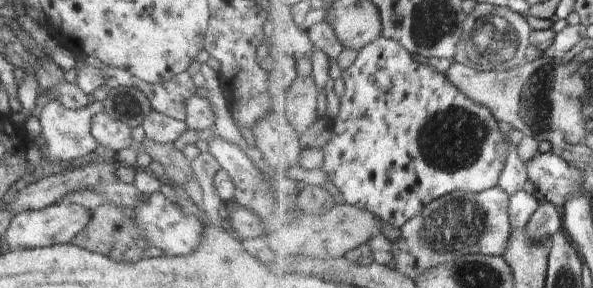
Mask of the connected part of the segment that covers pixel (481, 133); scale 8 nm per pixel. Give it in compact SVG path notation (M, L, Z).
M382 35L374 42L371 42L360 52L354 64L349 69L344 70L343 79L346 83L346 90L345 94L340 98L339 116L333 120L333 136L322 149L325 156L322 170L325 170L331 176L331 181L342 193L348 204L369 210L393 227L402 229L405 224L408 224L412 219L416 219L435 200L457 191L484 192L497 187L499 180L501 180L501 174L505 170L505 162L509 158L509 143L504 125L497 121L496 114L491 109L477 103L473 98L467 96L465 92L462 92L447 77L447 74L436 70L427 63L419 64L412 53L400 41Z

